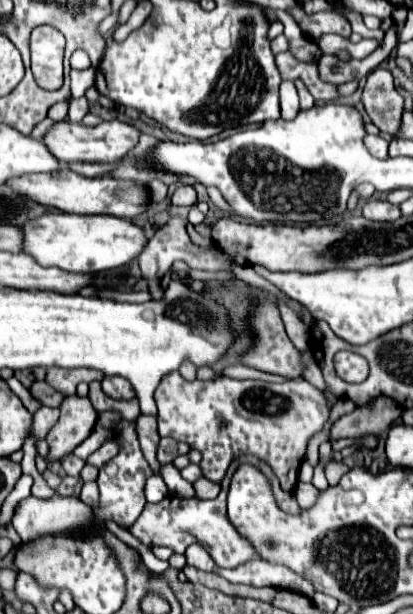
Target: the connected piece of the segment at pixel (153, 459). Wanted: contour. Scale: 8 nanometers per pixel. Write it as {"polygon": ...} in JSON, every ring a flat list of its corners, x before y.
{"polygon":[[139,414,137,416,137,436,139,436,143,454,145,454,147,462,149,462,149,466,151,466,151,470,157,474,160,469,157,460,157,448,160,441,157,418,147,416,147,414]]}

